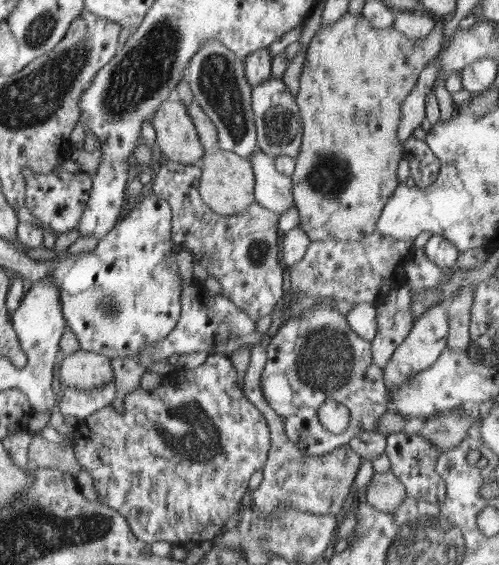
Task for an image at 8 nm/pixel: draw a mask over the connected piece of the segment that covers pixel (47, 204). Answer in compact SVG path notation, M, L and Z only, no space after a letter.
M28 169L24 170L22 174L27 180L26 207L32 215L60 234L77 227L93 186L93 179L90 175L85 172L69 174L66 171L62 171L62 173L32 173L32 170Z

